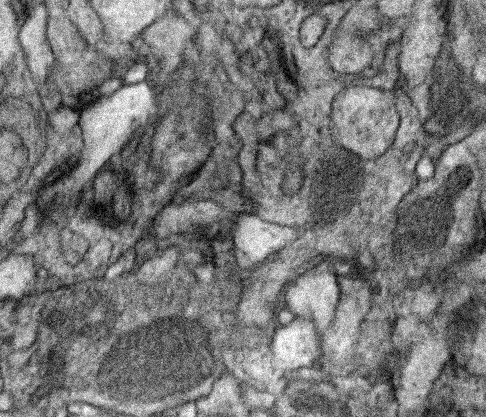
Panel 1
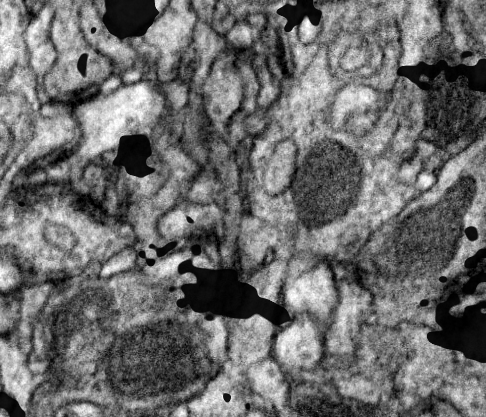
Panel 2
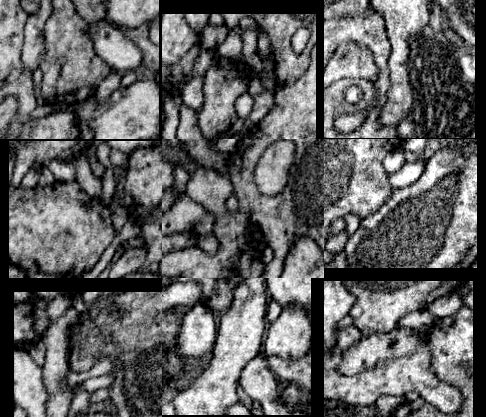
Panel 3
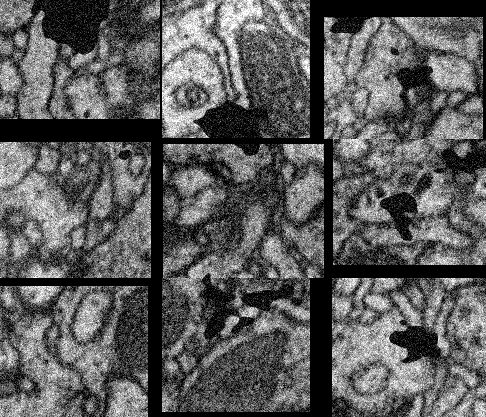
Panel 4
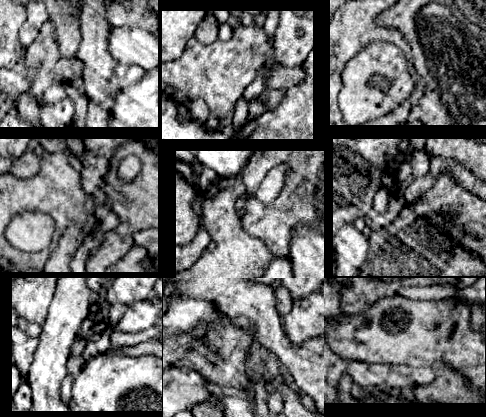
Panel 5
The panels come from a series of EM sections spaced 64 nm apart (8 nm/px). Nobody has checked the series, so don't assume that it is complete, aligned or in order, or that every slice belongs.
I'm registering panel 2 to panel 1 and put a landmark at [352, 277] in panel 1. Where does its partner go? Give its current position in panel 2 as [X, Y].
[352, 282]

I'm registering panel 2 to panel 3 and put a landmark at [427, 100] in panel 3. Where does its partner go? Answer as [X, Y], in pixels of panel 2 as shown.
[439, 101]

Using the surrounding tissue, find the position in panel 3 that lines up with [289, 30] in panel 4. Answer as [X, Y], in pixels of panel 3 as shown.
[453, 30]

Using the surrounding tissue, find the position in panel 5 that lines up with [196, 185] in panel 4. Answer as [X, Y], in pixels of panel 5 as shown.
[196, 319]

